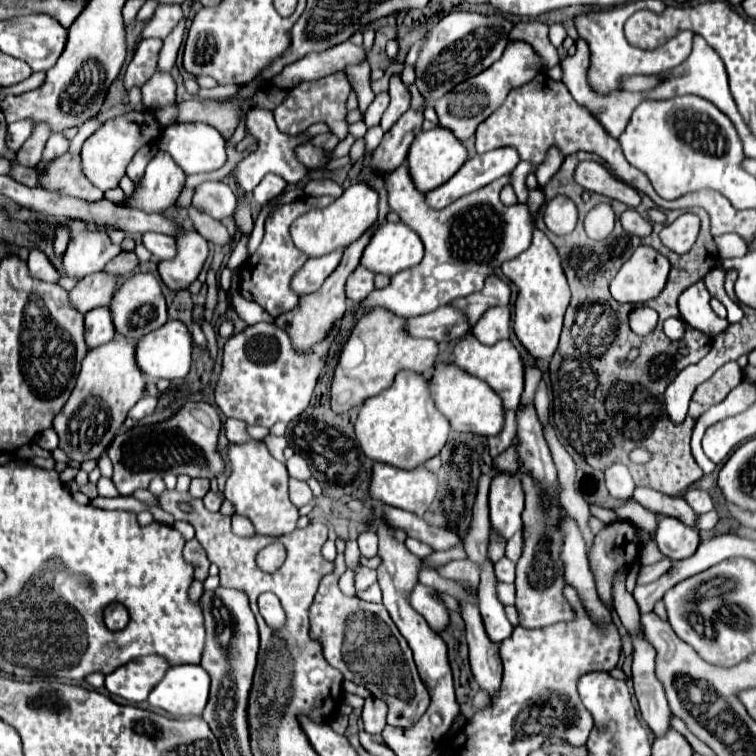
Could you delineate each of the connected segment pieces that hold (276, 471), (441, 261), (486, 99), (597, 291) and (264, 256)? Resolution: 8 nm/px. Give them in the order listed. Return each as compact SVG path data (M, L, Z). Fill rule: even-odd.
M263 442L235 444L229 450L229 462L233 466L233 474L227 478L225 498L233 504L235 514L249 518L257 530L257 534L279 538L297 528L299 512L289 500L287 492L287 468L275 460Z
M399 166L387 176L389 206L399 214L401 222L411 226L423 246L425 256L417 266L397 272L391 278L391 284L383 290L373 290L363 302L361 310L369 312L373 308L391 310L395 316L409 318L437 310L439 306L451 304L451 300L469 296L483 288L483 280L493 274L505 260L515 258L531 244L531 216L529 210L513 210L501 204L499 192L505 184L511 182L511 176L503 176L469 196L463 196L449 204L443 210L433 210L425 206L425 194L413 186L407 166ZM457 266L463 266L465 272L457 272Z
M523 40L509 42L503 56L493 66L489 66L489 70L483 70L481 74L467 78L465 82L457 84L449 94L435 100L435 112L439 116L439 126L451 130L457 140L465 142L467 138L475 134L477 126L505 102L509 90L523 86L525 82L531 82L533 76L537 76L539 72L541 72L541 56L533 50L533 46Z
M577 152L567 156L561 170L543 188L547 200L551 200L557 194L563 194L575 202L575 206L579 208L579 222L575 230L567 236L557 236L545 228L541 214L537 218L537 226L547 234L549 240L553 240L553 244L559 250L563 272L569 280L569 288L573 294L569 310L565 314L565 326L561 332L557 352L549 362L551 388L553 388L553 424L561 432L561 436L595 470L607 470L615 462L621 462L629 468L635 480L635 486L645 486L645 488L665 492L669 496L677 496L703 476L689 448L691 430L697 418L703 412L707 412L711 406L719 404L743 380L743 372L737 366L737 362L729 362L721 370L717 370L709 380L705 380L695 388L689 404L689 412L681 424L673 424L669 416L663 416L665 414L663 394L669 382L673 382L679 370L699 362L711 348L711 338L705 338L705 334L701 334L699 330L685 326L685 336L681 338L681 342L689 346L689 356L683 358L677 354L679 340L671 340L663 332L663 322L667 318L671 316L679 318L679 310L677 310L679 294L691 284L703 280L705 274L715 268L715 262L719 258L717 246L709 232L709 214L703 208L699 208L699 218L701 218L699 238L695 242L695 248L691 248L687 254L681 254L681 256L663 248L659 240L659 230L663 228L663 224L657 224L657 222L653 222L653 232L647 238L627 236L621 222L617 222L609 238L595 242L587 238L583 230L583 218L599 202L583 202L581 186L573 180L573 172L577 164L583 160L599 160L599 156L589 152ZM651 242L661 254L669 258L671 274L665 290L657 298L647 302L647 306L657 310L659 314L659 322L655 330L647 336L637 336L629 328L629 312L635 306L619 304L609 292L609 282L615 276L615 264L625 264L629 260L631 250L635 250L639 244L651 246ZM631 348L637 348L639 356L631 368L623 370L615 364L615 358L625 356ZM569 414L571 414L571 422L569 422ZM639 446L651 454L651 460L645 466L633 464L629 460L629 448L639 448Z
M303 196L291 204L285 204L281 208L277 208L267 220L265 220L265 236L261 246L257 248L257 252L239 268L241 274L241 294L245 298L251 298L255 302L259 302L259 306L263 306L271 316L279 316L283 312L293 310L293 306L297 306L299 298L293 294L293 290L289 288L291 276L307 262L307 256L295 248L291 236L289 236L289 226L293 224L295 218L299 218L301 214L313 210L313 208L325 208L333 202L335 198L331 196L321 196L321 198L311 198L311 196Z

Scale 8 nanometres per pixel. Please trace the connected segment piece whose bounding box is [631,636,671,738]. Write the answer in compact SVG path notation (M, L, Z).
M645 636L633 638L633 686L639 700L639 710L655 738L661 738L671 730L671 710L665 698L665 690L655 674L655 650Z

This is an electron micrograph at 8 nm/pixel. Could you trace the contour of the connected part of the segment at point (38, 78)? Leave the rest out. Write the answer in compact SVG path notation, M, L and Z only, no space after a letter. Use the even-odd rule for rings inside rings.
M35 72L35 74L31 74L27 80L15 84L15 86L3 88L3 90L1 90L1 98L5 98L7 94L23 94L23 92L27 92L27 90L35 90L37 86L41 86L43 78L45 78L45 72Z

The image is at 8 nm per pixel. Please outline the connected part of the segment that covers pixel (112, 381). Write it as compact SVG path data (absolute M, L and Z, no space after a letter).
M113 338L109 344L89 350L77 386L71 398L53 420L53 430L59 436L59 448L77 462L99 458L111 444L117 428L125 422L133 404L145 396L145 378L133 362L133 346L127 338Z

